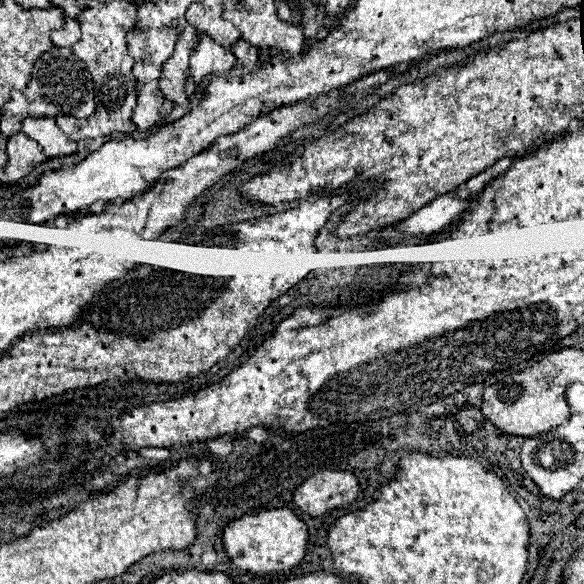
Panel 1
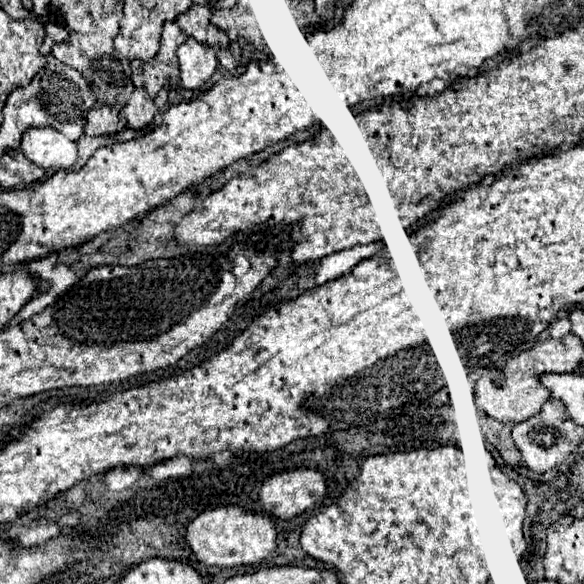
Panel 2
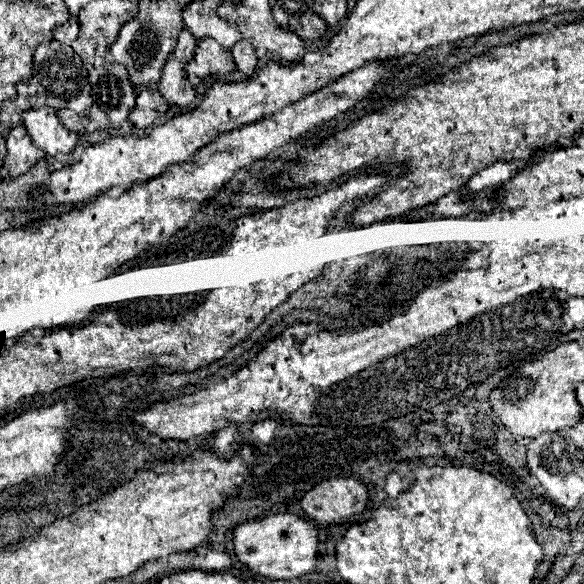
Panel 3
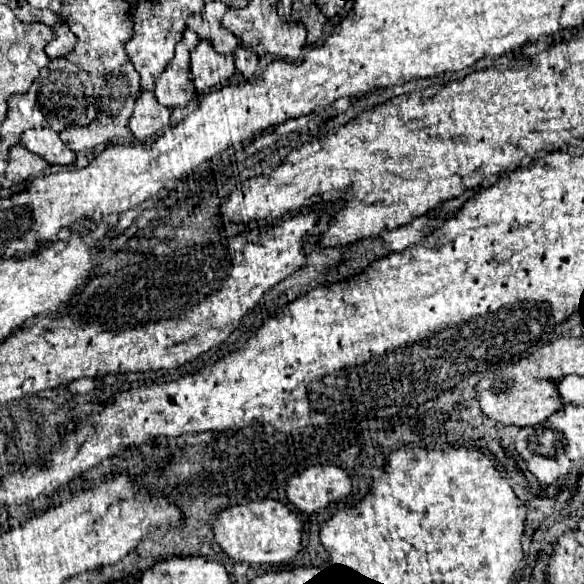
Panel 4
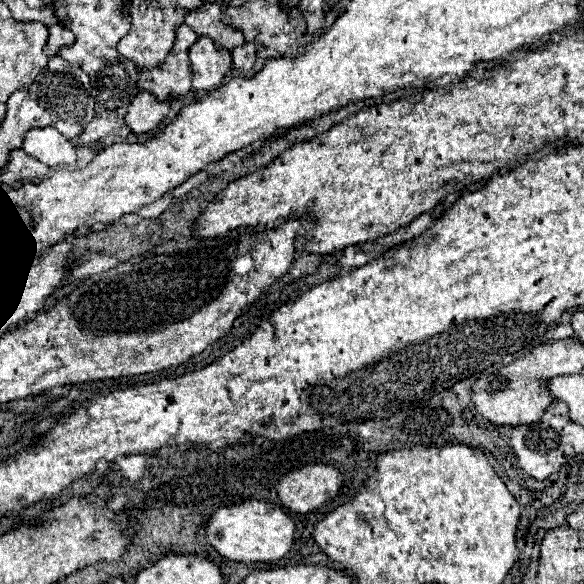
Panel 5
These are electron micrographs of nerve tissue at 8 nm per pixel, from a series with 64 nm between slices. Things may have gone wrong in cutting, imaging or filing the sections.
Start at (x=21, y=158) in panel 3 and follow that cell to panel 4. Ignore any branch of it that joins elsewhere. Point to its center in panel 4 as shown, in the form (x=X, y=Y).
(x=22, y=164)

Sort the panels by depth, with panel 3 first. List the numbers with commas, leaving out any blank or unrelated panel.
3, 1, 4, 5, 2

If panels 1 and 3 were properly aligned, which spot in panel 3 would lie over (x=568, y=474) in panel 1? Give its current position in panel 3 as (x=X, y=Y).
(x=570, y=477)

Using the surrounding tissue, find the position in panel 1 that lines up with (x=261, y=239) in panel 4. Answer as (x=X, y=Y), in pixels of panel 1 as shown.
(x=261, y=231)

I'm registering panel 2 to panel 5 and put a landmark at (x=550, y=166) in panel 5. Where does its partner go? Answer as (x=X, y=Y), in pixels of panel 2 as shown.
(x=559, y=162)

